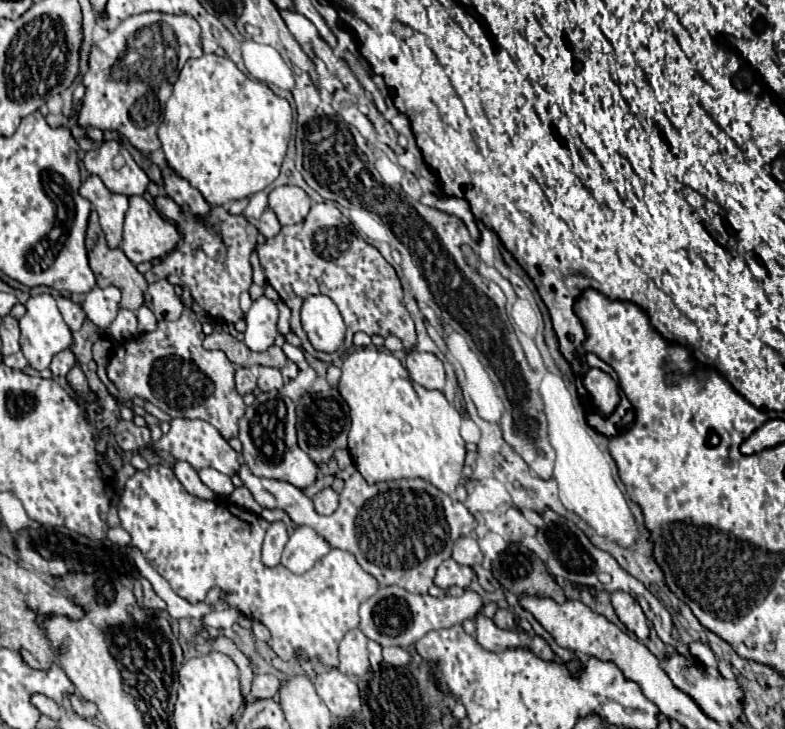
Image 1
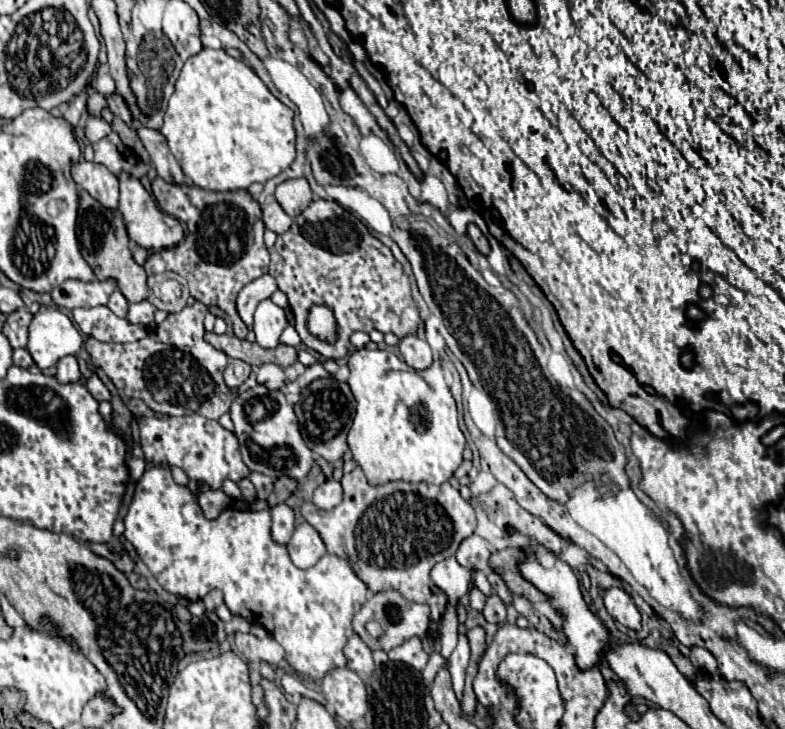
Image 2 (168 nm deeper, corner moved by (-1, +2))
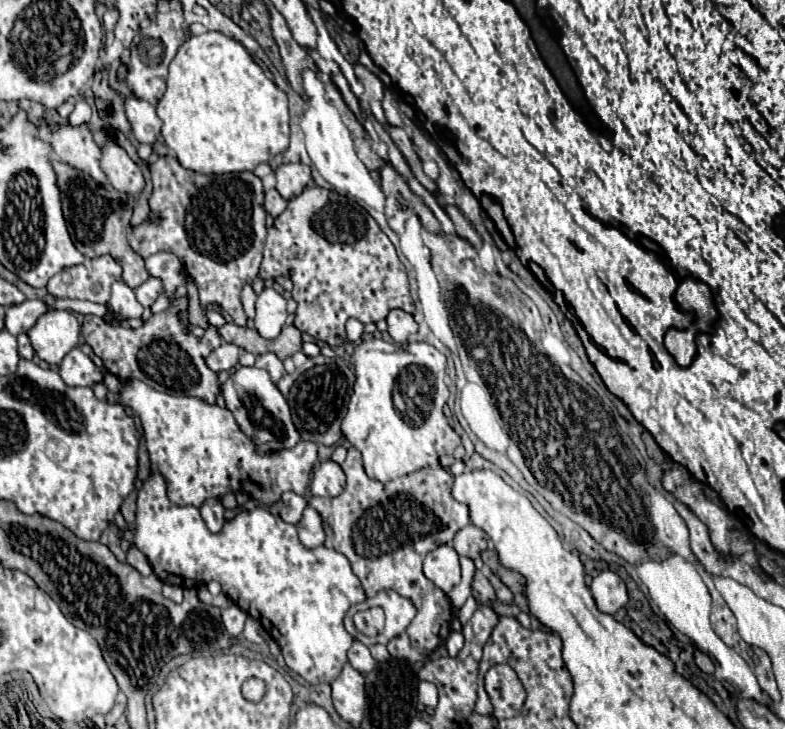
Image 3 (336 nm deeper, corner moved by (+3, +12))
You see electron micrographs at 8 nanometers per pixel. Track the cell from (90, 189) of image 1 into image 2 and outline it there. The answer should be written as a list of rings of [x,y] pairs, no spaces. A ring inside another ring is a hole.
[[[81,158],[71,166],[71,176],[79,188],[87,190],[105,208],[117,208],[119,180],[105,166],[99,166],[97,162],[87,162]]]

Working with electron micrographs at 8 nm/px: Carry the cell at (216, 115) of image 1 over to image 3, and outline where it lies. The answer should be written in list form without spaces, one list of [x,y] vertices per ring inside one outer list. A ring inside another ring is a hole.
[[[205,32],[199,36],[191,36],[177,52],[177,56],[169,64],[169,76],[167,76],[167,90],[165,96],[157,104],[157,116],[163,120],[163,140],[169,150],[175,152],[179,164],[183,168],[189,168],[199,174],[229,174],[229,172],[249,172],[255,170],[259,164],[273,160],[277,154],[283,154],[289,148],[289,110],[287,110],[287,94],[279,90],[265,74],[263,70],[253,62],[249,52],[233,38],[221,34],[221,32]]]

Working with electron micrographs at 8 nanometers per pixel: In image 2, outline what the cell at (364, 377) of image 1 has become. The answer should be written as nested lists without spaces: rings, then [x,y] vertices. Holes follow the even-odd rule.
[[[381,344],[365,346],[351,354],[349,358],[349,386],[357,402],[357,414],[353,426],[347,434],[347,444],[353,454],[353,460],[363,468],[371,486],[381,486],[391,480],[405,482],[425,482],[425,484],[443,484],[447,482],[457,466],[463,462],[465,436],[457,426],[457,406],[449,386],[443,378],[441,360],[435,354],[431,368],[417,372],[403,364],[393,352],[381,349]]]

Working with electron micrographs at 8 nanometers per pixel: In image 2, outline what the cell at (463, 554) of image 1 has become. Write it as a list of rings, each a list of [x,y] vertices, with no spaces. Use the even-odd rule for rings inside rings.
[[[473,534],[465,538],[457,550],[457,562],[469,570],[487,570],[489,568],[489,544],[481,536]]]

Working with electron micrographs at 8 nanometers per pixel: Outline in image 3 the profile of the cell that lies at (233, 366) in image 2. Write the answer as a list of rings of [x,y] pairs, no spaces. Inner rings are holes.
[[[223,342],[215,352],[211,352],[211,356],[207,358],[207,366],[213,372],[223,372],[223,370],[233,370],[239,364],[239,348],[235,344],[227,344]]]

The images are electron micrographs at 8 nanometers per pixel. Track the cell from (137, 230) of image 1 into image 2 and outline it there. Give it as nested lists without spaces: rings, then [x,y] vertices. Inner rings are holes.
[[[119,174],[119,210],[125,218],[129,238],[143,246],[145,250],[163,250],[179,244],[183,240],[183,228],[181,224],[171,218],[169,214],[163,214],[153,196],[143,188],[143,184],[137,178],[131,178],[131,174]]]

